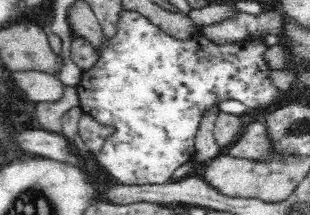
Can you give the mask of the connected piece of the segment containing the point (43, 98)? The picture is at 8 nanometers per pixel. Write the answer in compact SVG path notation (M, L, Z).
M17 72L17 84L25 90L33 102L59 102L62 97L63 83L58 77L43 72Z

